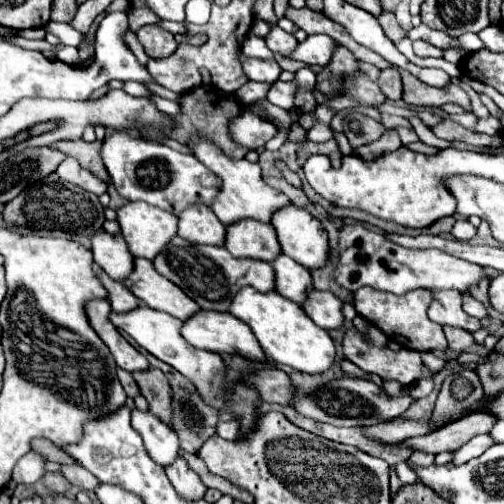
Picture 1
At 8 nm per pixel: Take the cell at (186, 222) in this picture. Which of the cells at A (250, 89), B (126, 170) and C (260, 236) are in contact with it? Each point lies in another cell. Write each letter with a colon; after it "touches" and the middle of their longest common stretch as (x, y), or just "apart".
A: apart
B: touches (192, 205)
C: touches (225, 236)

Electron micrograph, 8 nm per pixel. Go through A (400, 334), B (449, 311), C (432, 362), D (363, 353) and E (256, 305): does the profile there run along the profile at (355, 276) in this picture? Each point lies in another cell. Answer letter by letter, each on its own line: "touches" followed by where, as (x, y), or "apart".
A: touches (393, 292)
B: touches (449, 289)
C: apart
D: apart
E: apart

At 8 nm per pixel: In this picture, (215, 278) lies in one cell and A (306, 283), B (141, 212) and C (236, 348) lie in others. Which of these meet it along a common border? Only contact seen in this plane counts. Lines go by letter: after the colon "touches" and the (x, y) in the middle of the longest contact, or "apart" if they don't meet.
A: touches (275, 276)
B: touches (165, 246)
C: touches (215, 310)

